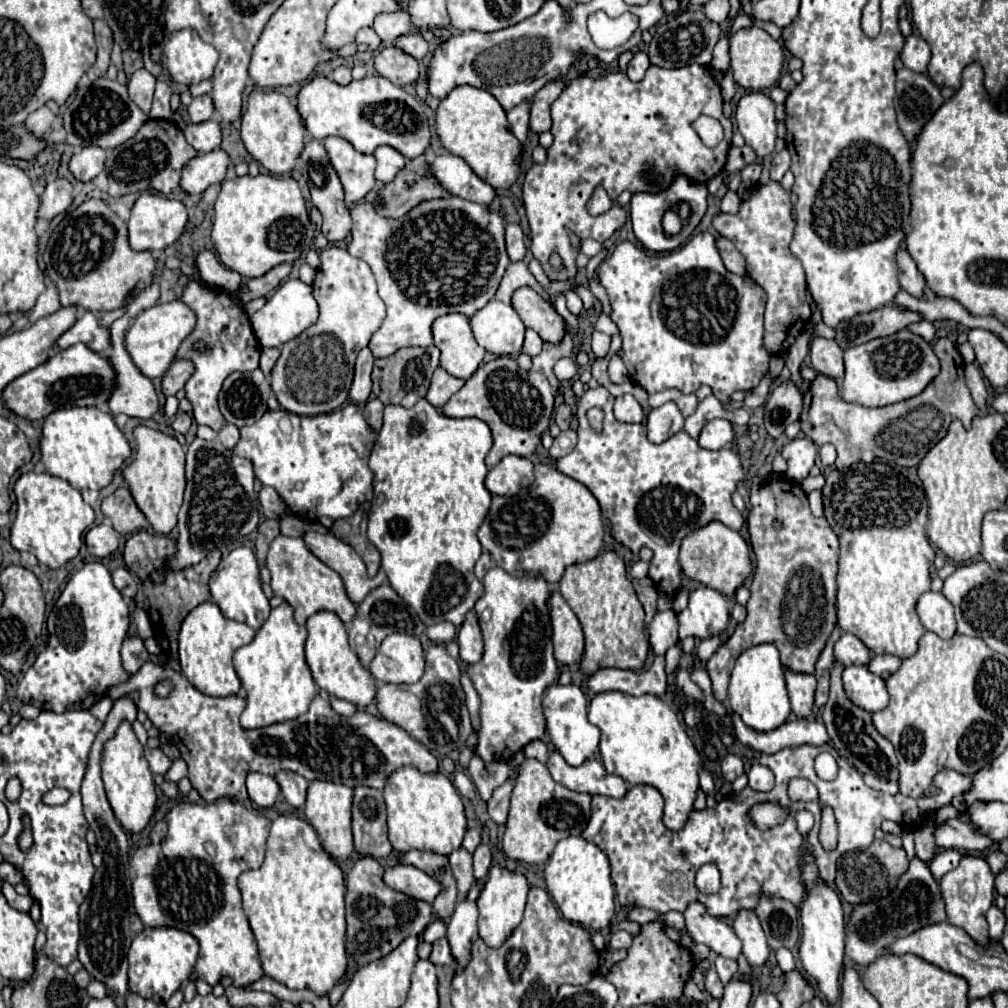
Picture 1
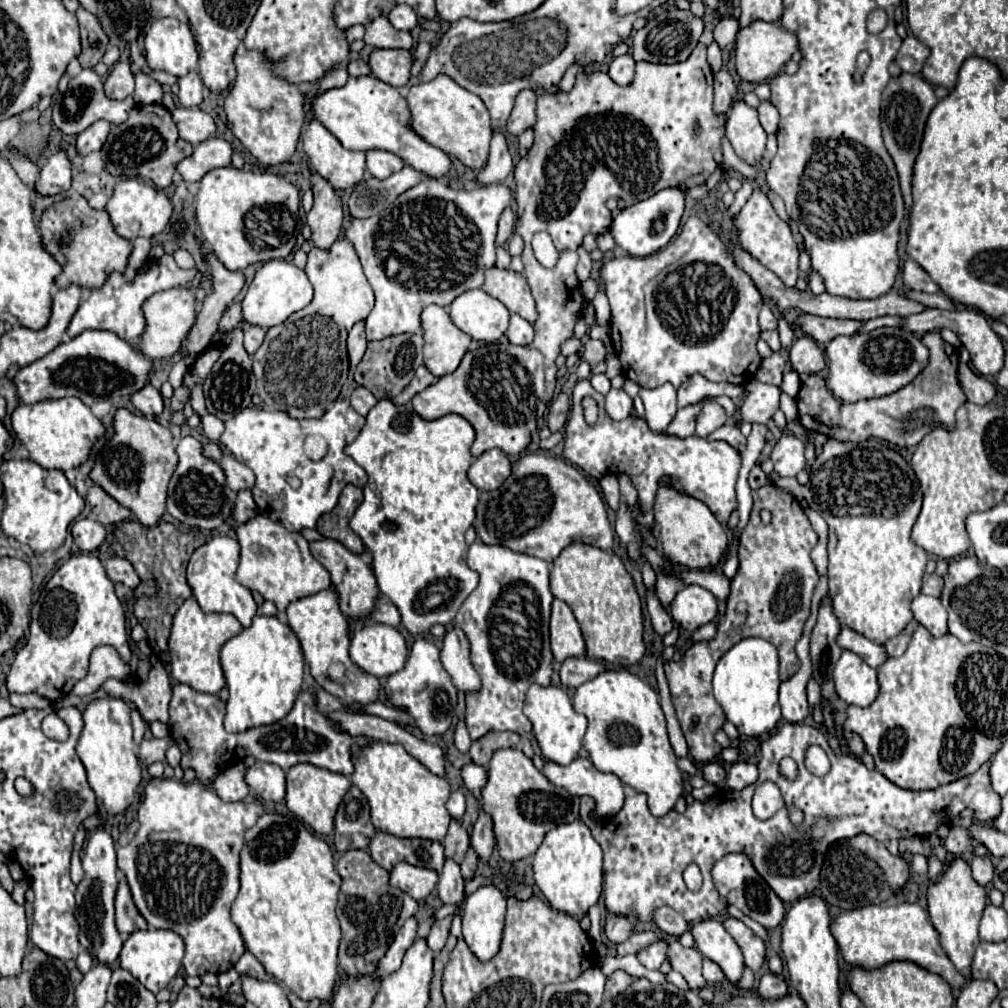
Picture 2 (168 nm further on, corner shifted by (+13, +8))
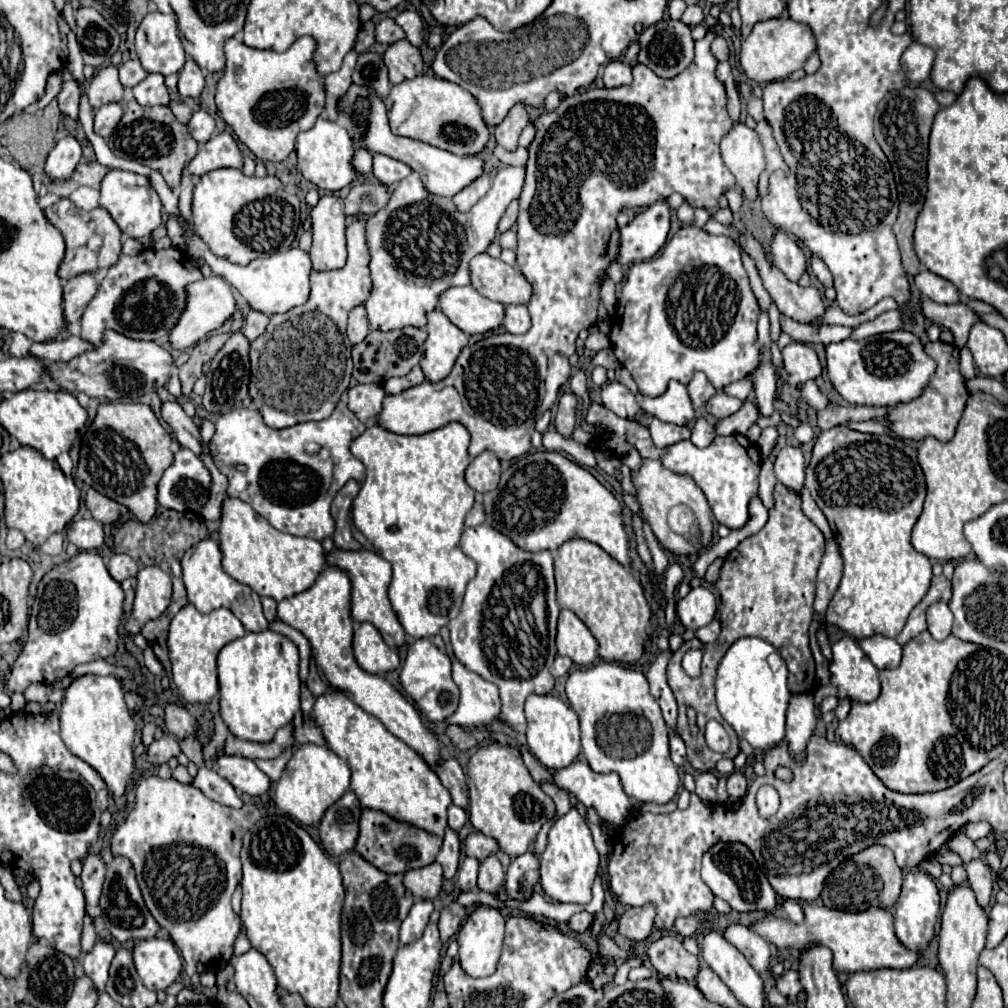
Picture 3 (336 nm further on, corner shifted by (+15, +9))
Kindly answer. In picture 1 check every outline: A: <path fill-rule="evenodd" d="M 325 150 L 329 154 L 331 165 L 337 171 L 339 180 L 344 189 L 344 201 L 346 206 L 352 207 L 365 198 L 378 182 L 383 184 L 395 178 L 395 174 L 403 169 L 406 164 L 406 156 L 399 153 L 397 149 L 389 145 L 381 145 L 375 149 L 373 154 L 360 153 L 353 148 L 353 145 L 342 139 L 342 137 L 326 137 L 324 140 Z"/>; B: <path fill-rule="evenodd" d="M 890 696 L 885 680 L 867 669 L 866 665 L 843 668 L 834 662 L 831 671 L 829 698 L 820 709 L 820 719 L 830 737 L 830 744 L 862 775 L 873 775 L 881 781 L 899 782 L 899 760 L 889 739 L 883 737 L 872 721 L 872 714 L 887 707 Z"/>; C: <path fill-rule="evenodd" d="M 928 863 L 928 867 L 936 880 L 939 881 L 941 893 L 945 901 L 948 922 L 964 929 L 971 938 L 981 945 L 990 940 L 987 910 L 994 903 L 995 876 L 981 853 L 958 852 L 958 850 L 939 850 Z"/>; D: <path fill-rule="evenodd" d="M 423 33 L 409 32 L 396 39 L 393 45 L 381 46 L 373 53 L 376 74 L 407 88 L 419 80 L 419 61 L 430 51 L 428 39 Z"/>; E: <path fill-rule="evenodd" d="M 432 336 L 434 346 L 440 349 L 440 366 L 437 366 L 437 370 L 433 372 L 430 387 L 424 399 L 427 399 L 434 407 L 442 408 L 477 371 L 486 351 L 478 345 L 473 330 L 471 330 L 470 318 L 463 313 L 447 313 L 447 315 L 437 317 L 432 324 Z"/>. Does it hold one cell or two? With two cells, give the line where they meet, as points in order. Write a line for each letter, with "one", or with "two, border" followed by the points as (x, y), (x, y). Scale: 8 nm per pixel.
A: two, border (373, 154), (375, 159), (373, 176), (377, 182)
B: two, border (843, 668), (841, 670), (841, 682), (844, 693), (854, 704), (872, 713)
C: two, border (962, 853), (955, 867), (948, 870), (938, 880)
D: two, border (394, 44), (406, 52), (418, 61)
E: two, border (439, 366), (442, 366), (454, 376), (466, 379)

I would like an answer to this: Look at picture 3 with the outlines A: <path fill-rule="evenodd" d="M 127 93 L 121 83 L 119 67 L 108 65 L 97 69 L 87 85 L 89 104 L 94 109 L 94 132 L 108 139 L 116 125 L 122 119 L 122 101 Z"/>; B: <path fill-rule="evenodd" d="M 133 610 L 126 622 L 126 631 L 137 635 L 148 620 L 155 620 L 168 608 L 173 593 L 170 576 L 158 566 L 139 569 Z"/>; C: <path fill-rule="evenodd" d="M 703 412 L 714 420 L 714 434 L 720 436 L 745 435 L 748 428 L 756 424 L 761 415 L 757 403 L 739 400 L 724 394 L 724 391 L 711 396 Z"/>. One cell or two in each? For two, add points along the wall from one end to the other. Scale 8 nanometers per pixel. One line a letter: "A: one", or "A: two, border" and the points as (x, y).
A: two, border (121, 103), (106, 103), (94, 110)
B: one
C: two, border (743, 401), (730, 415), (714, 422)

